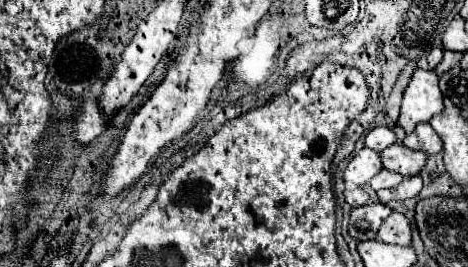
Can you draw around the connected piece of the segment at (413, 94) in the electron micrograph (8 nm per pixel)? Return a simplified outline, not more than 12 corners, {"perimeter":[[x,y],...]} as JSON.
{"perimeter":[[416,68],[404,90],[398,124],[442,112],[436,72]]}

